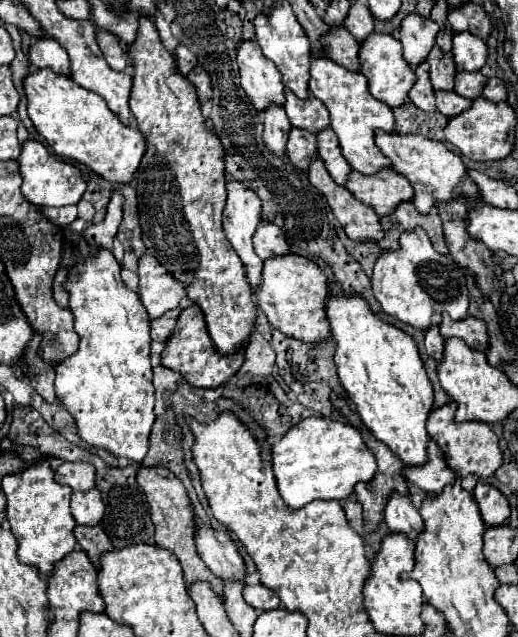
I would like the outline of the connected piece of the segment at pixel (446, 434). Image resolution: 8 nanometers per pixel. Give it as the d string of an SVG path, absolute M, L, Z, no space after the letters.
M452 402L444 404L442 408L436 408L430 412L426 430L432 440L438 442L446 456L446 464L458 474L458 476L468 476L468 474L478 474L482 480L492 476L496 468L502 464L502 452L498 448L498 436L492 432L488 424L480 422L456 422L454 420L454 410L456 406Z

